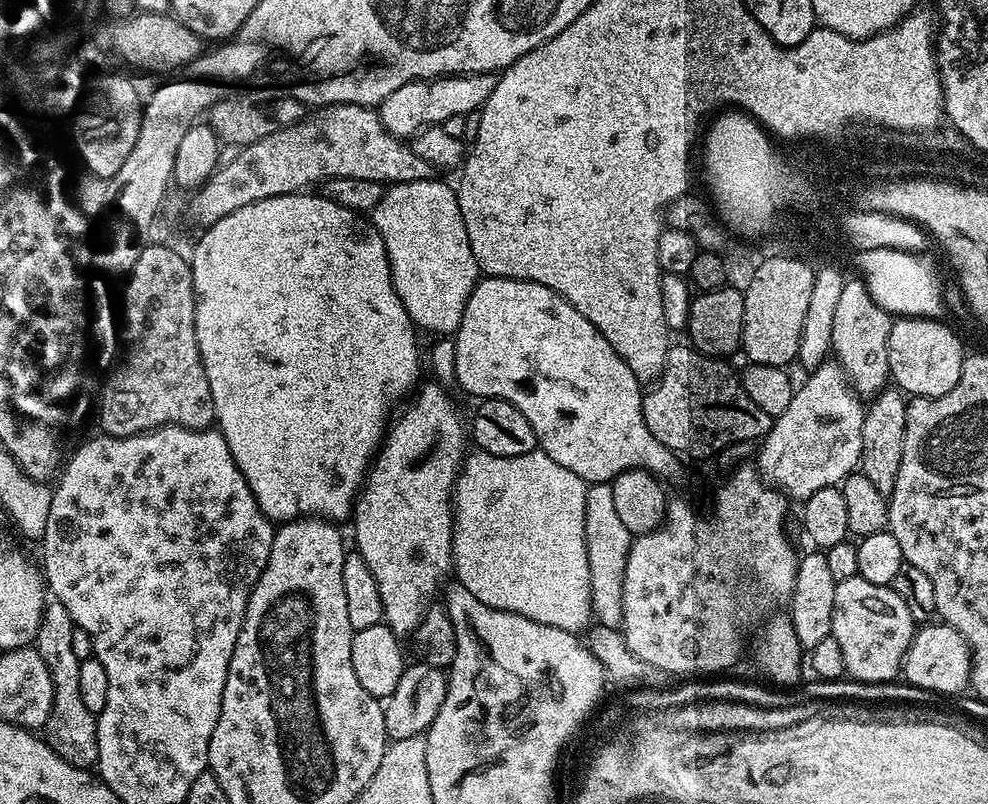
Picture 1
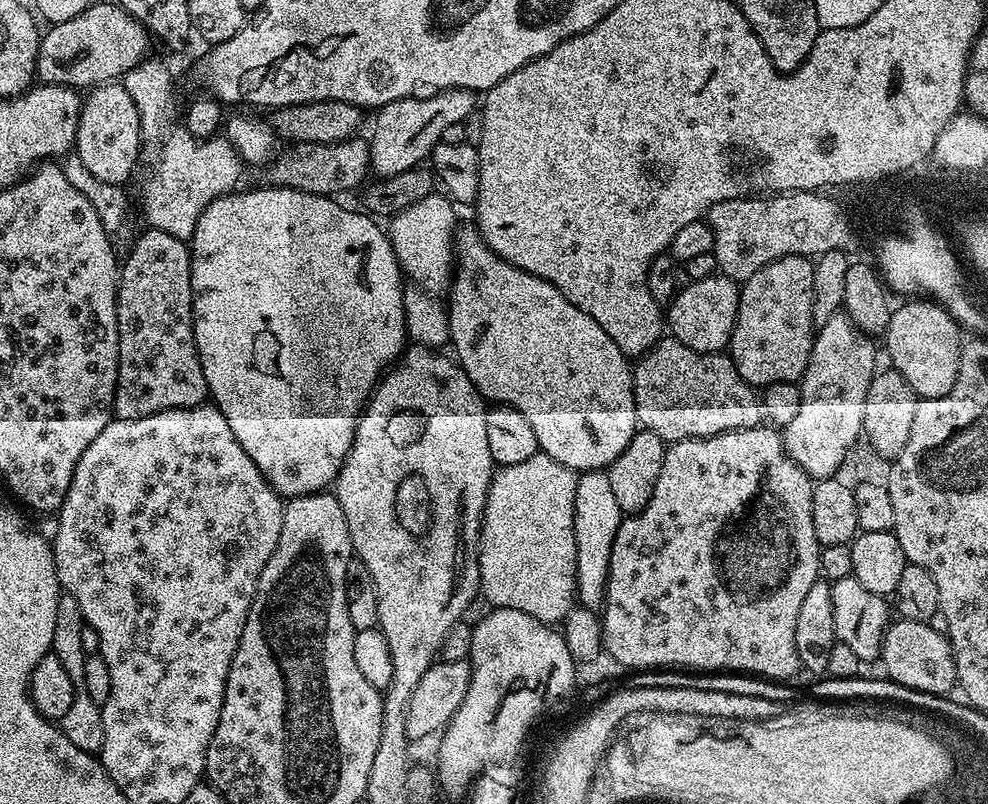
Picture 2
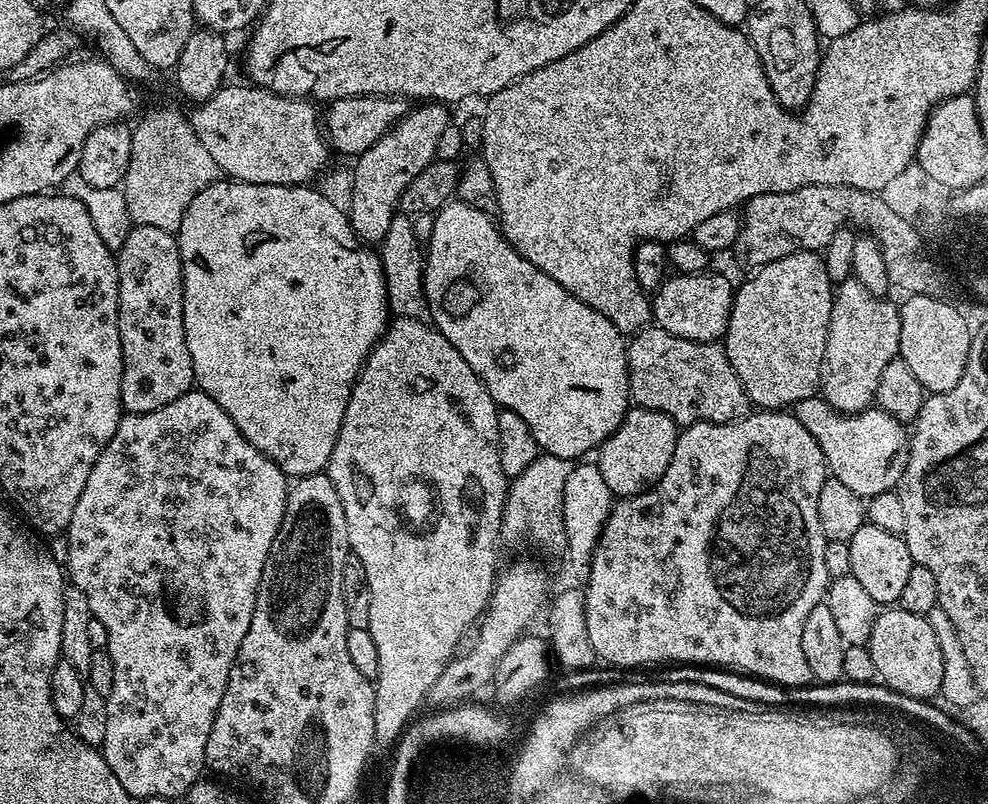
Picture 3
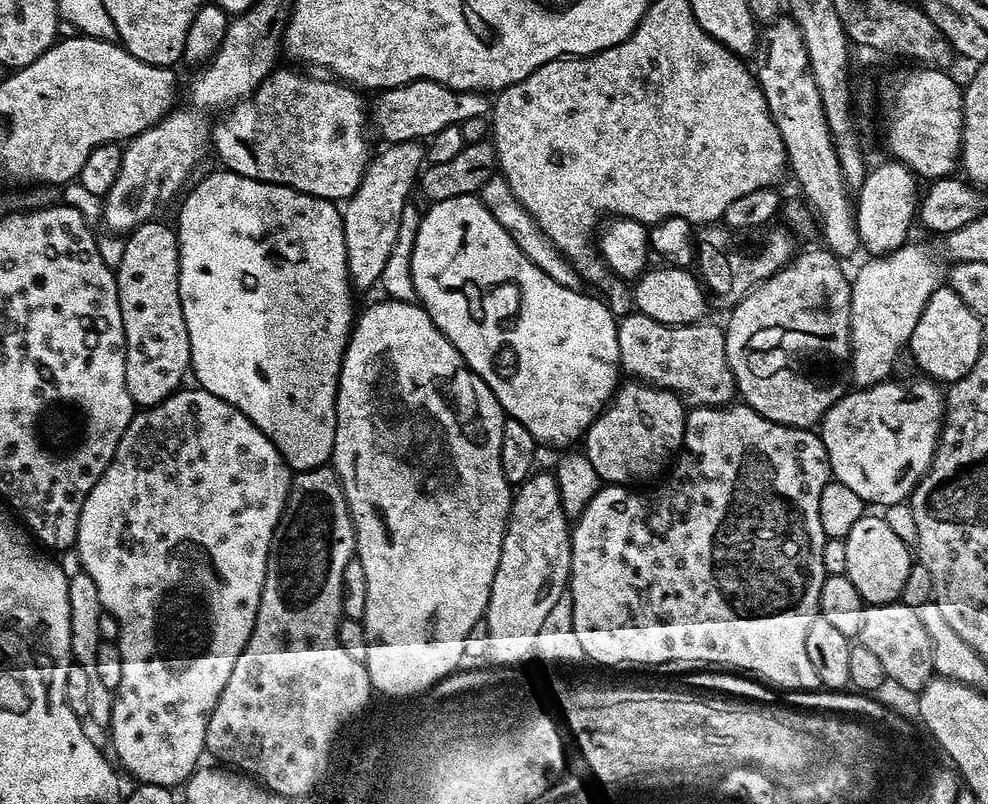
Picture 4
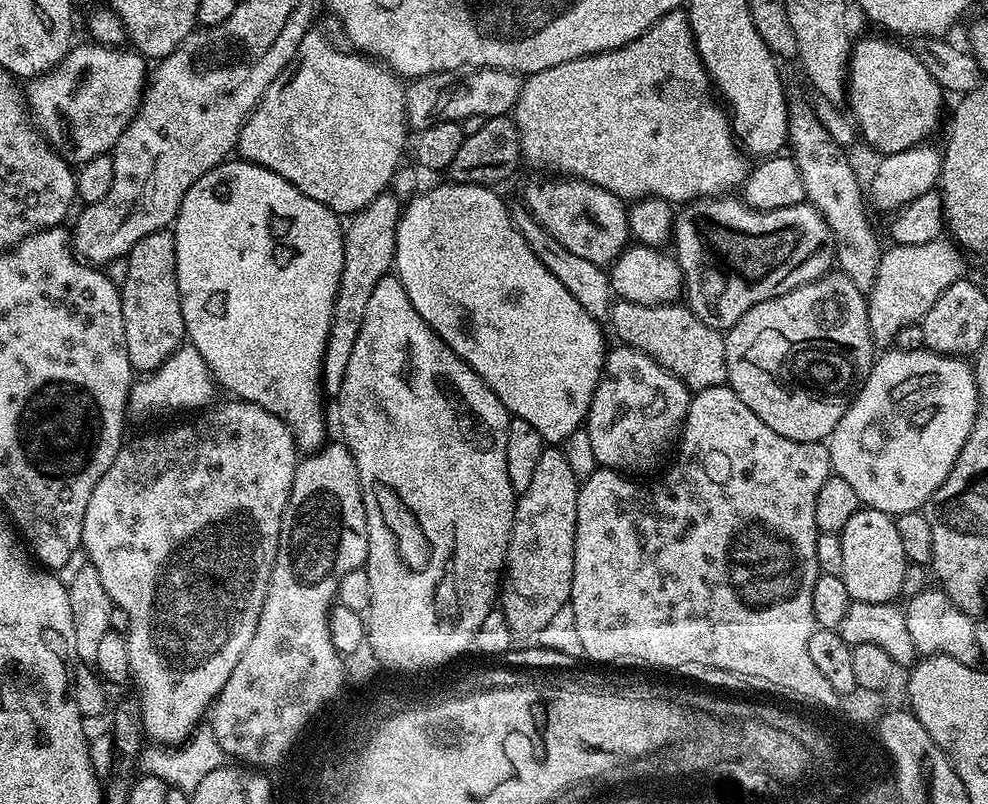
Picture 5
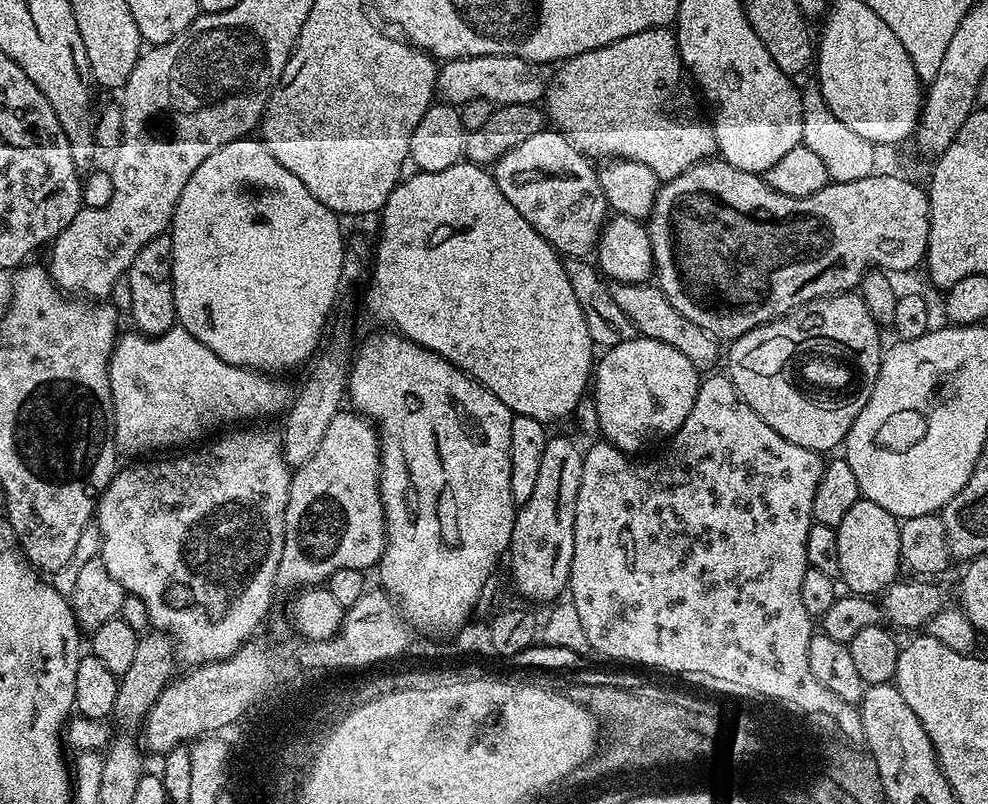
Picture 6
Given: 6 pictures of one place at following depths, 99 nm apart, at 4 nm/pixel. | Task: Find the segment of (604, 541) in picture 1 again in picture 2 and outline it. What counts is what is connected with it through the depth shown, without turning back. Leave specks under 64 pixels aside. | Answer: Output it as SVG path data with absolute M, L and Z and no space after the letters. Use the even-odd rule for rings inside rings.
M607 471L582 472L578 475L578 490L574 490L574 546L576 547L576 600L579 607L599 613L604 607L604 595L610 570L610 550L622 513L614 499Z

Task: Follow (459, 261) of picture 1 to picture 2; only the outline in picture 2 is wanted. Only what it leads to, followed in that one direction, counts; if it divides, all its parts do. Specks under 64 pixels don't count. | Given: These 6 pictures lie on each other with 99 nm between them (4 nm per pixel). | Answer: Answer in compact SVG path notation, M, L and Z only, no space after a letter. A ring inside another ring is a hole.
M438 192L419 199L413 206L391 217L388 225L389 240L395 250L403 275L413 285L427 293L443 293L450 284L454 270L454 239L456 211L451 200ZM441 291L441 292L440 292ZM440 292L440 293L438 293Z

